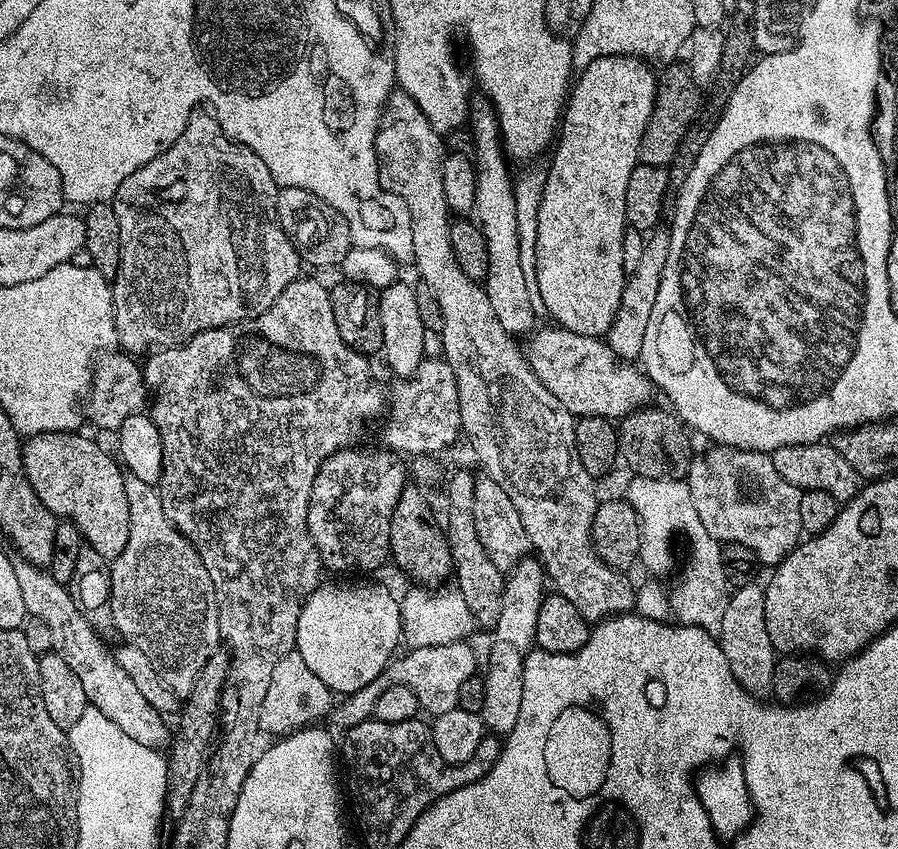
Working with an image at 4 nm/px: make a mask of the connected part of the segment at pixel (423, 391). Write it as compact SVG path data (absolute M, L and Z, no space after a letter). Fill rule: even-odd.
M441 357L424 359L414 380L399 388L384 430L384 443L398 454L438 454L461 435L461 408L458 406L457 379L448 362Z

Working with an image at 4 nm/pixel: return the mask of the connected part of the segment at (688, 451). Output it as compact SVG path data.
M645 406L636 409L618 424L620 456L637 476L652 479L684 480L687 477L694 449L688 441L689 433L679 416L667 407Z

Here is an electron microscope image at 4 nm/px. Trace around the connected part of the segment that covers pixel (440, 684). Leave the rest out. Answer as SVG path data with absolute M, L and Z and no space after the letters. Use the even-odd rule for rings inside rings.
M455 640L442 646L424 646L422 648L408 648L403 654L397 655L388 665L385 672L370 686L362 690L345 695L344 700L335 705L330 713L330 720L347 730L358 726L363 720L373 719L372 711L376 705L378 694L386 690L386 686L393 684L408 684L414 690L416 697L421 700L423 711L429 712L429 717L435 718L446 714L446 710L454 710L458 707L458 690L462 690L462 682L466 678L477 675L476 656L472 653L471 643Z

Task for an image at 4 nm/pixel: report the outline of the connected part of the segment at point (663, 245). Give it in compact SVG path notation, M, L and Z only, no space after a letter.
M660 226L645 239L639 267L626 276L622 290L622 302L618 314L606 334L606 343L625 362L637 359L642 350L642 338L646 334L646 322L650 322L650 310L654 310L654 298L658 298L658 286L662 282L662 270L666 266L666 254L670 254L670 231Z

